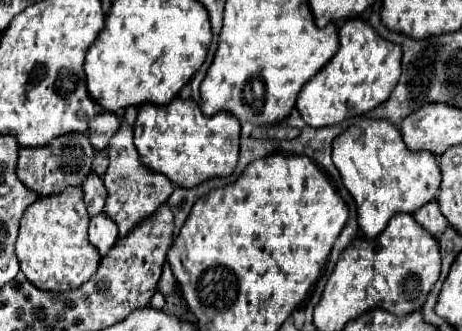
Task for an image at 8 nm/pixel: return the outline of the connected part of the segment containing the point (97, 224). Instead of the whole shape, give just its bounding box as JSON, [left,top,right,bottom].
[89,213,119,255]

